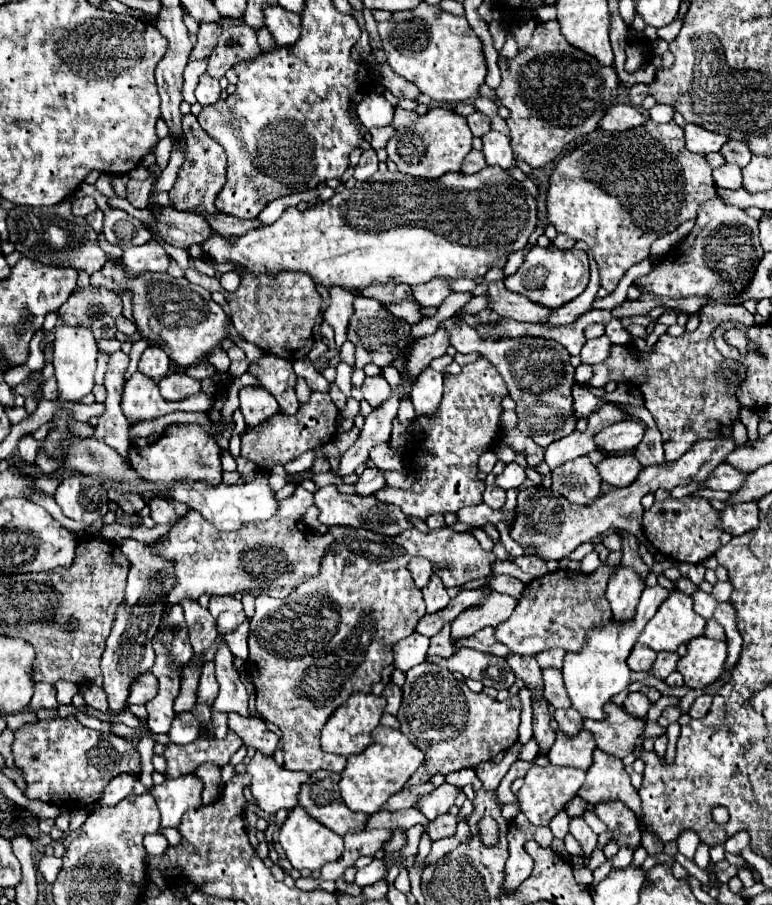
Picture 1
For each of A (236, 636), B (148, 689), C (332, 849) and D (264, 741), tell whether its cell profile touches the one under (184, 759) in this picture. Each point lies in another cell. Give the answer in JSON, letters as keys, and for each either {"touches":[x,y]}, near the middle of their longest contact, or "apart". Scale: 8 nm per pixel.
{"A":"apart","B":"apart","C":"apart","D":{"touches":[238,735]}}

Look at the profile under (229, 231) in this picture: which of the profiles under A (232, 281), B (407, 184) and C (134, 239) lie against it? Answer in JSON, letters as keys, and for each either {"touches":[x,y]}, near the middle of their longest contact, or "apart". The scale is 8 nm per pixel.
{"A":"apart","B":{"touches":[237,236]},"C":"apart"}

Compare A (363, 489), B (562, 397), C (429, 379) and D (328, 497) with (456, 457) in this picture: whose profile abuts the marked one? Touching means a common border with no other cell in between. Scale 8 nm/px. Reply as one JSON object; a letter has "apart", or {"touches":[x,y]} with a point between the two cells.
{"A":{"touches":[379,489]},"B":{"touches":[497,371]},"C":{"touches":[439,403]},"D":{"touches":[392,504]}}

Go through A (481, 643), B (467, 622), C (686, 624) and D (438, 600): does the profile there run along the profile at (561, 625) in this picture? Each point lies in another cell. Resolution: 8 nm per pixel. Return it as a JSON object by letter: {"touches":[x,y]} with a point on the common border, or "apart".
{"A":{"touches":[500,641]},"B":{"touches":[509,617]},"C":"apart","D":"apart"}

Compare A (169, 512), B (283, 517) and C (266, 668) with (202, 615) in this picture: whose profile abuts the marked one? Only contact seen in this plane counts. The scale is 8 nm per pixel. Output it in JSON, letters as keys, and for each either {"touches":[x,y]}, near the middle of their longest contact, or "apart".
{"A":"apart","B":{"touches":[187,598]},"C":"apart"}

